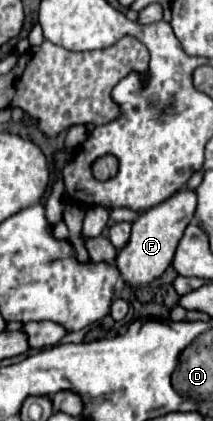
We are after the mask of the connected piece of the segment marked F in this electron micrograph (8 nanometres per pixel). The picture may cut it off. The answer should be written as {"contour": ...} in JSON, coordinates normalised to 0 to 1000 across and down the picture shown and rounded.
{"contour":[[[845,451],[817,466],[798,466],[789,475],[751,480],[742,489],[667,504],[629,523],[620,561],[610,561],[601,580],[573,594],[554,594],[554,603],[535,613],[535,632],[554,637],[554,646],[592,675],[685,679],[723,660],[751,660],[770,651],[770,641],[798,632],[798,622],[817,613],[845,561],[864,556],[873,537],[911,518],[911,499],[920,499],[920,461],[901,451]]]}

